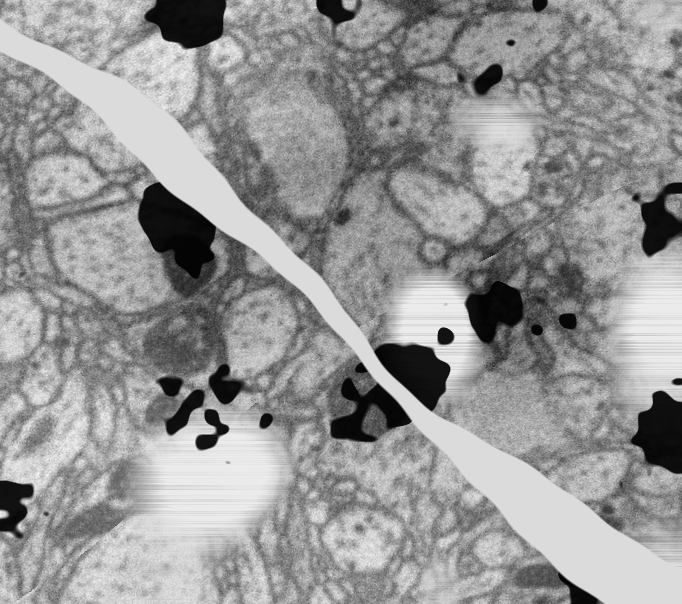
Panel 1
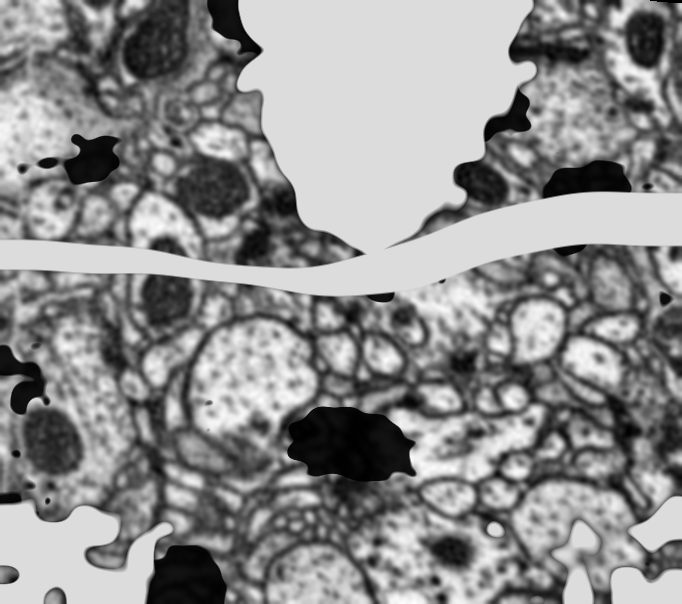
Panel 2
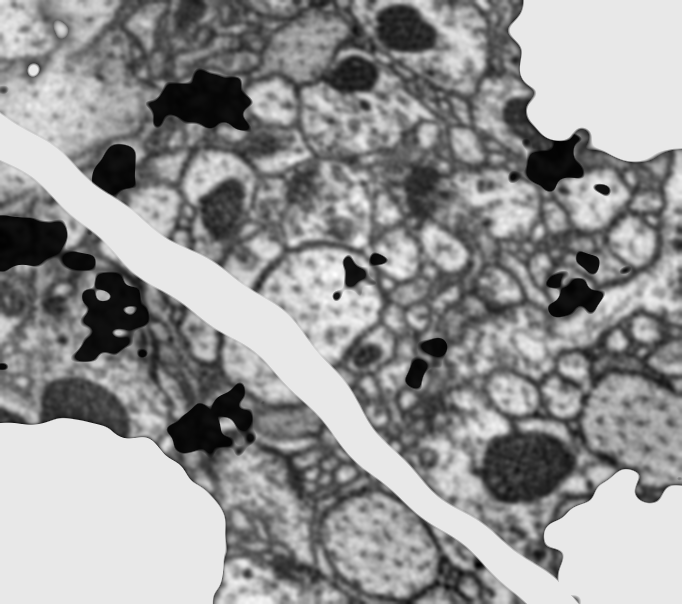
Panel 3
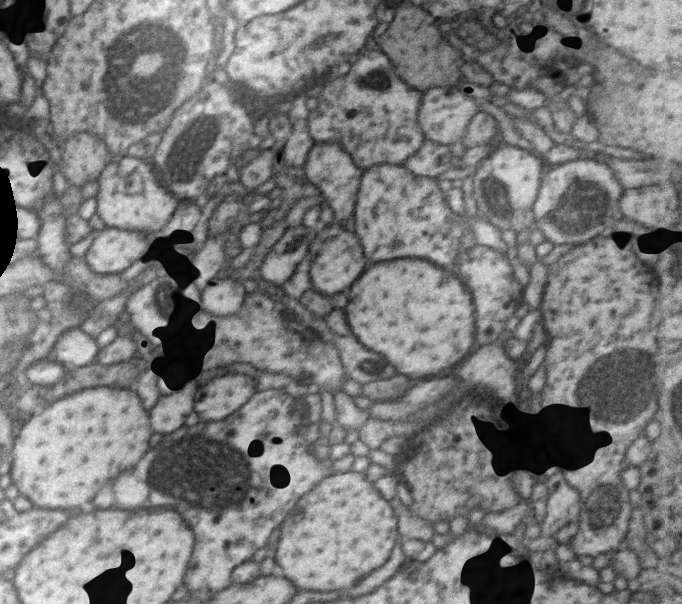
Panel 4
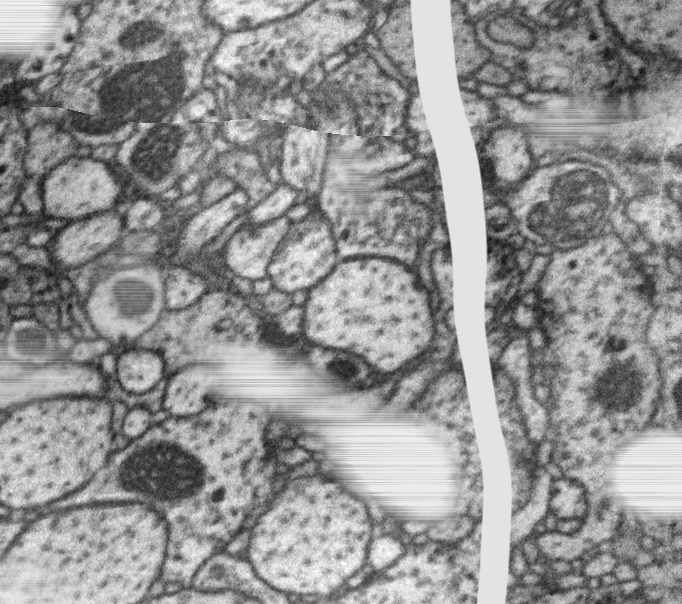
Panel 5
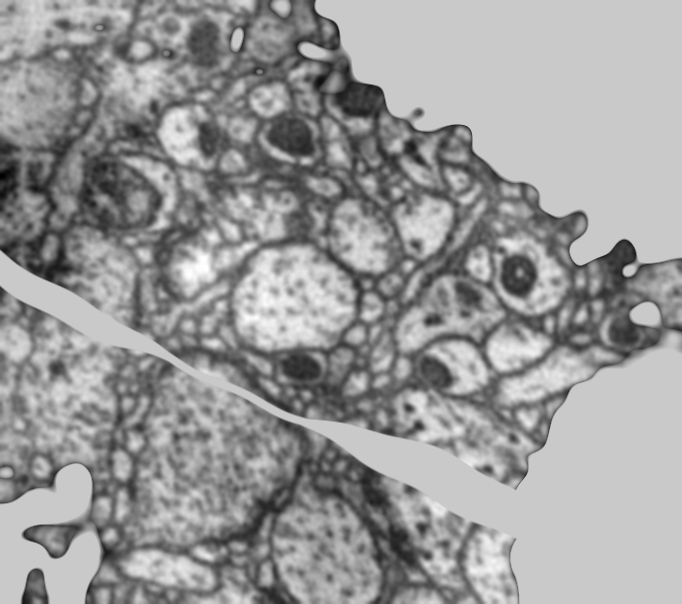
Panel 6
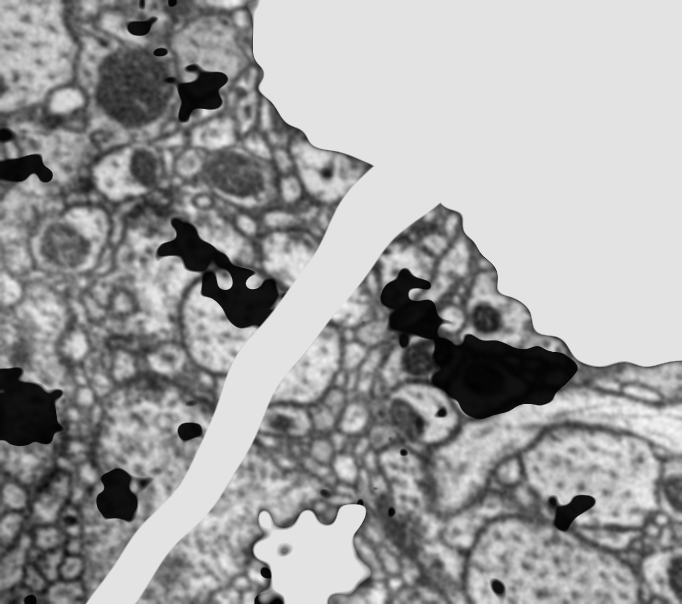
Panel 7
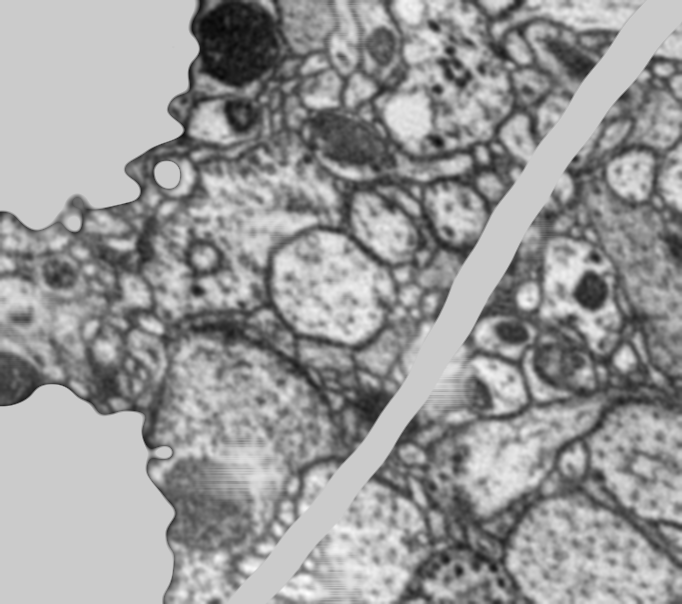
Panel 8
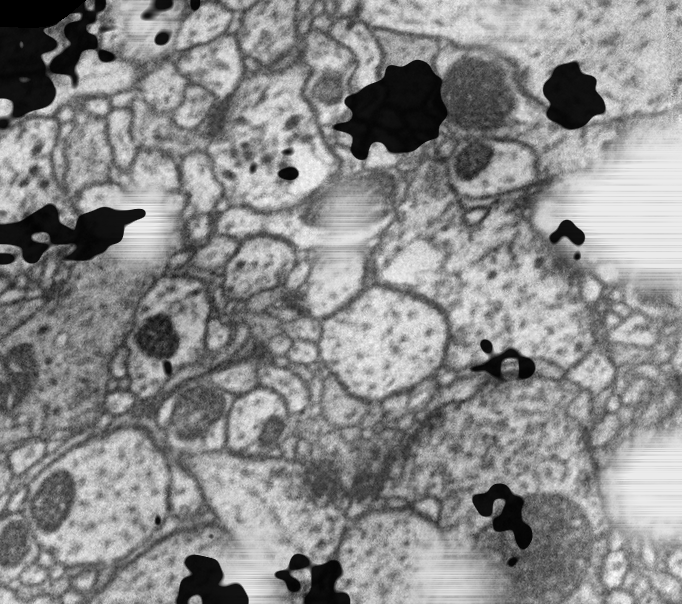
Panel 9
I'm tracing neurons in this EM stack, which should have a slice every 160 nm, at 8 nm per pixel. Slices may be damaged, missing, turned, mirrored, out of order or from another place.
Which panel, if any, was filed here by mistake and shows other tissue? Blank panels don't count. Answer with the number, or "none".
1

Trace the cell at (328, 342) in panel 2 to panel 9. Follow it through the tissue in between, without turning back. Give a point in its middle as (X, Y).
(333, 279)

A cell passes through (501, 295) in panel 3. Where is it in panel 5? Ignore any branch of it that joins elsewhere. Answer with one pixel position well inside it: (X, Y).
(182, 288)

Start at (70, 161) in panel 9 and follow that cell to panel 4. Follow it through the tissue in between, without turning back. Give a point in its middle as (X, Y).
(83, 156)

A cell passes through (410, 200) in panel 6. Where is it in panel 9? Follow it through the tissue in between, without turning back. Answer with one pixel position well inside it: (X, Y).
(262, 262)

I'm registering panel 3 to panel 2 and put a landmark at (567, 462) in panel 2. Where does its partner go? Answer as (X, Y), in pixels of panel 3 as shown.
(627, 363)

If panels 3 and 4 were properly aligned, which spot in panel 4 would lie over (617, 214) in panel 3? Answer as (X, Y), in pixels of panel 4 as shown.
(119, 236)

